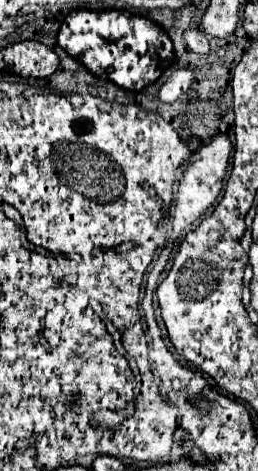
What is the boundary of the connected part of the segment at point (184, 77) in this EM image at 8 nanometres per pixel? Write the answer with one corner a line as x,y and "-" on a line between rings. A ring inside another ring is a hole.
186,68
172,72
172,76
162,86
162,102
174,102
178,96
182,96
182,92
190,88
192,78
194,78
192,70

